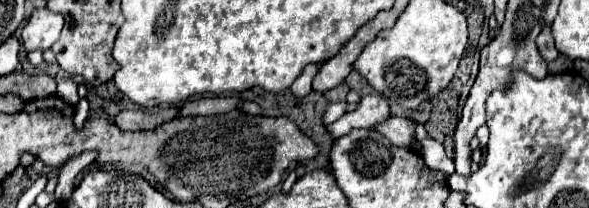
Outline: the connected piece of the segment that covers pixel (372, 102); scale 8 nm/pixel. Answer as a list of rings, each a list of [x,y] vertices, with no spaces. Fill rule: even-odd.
[[[371,91],[369,95],[361,97],[361,103],[353,113],[345,113],[341,119],[327,125],[325,129],[327,133],[331,133],[331,137],[341,137],[341,135],[347,135],[351,129],[373,129],[389,115],[391,111],[389,111],[387,99],[377,91]]]

